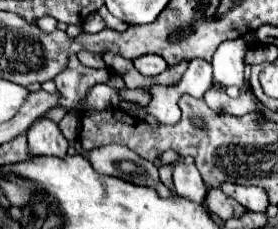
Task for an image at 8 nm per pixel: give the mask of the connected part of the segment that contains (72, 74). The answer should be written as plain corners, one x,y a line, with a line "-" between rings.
69,54
69,62
63,72
57,74
53,80
59,94
59,106
65,110
83,104
83,99
95,84
109,84
109,86
125,86
121,78
113,76
109,70
91,70
85,68
77,56

